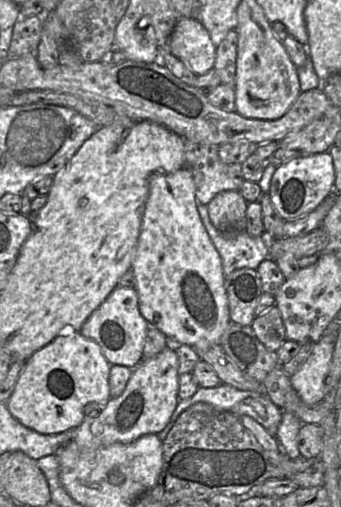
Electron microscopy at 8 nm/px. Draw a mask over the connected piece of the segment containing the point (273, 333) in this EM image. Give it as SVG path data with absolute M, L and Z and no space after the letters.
M274 304L251 323L258 340L270 351L277 352L286 341L286 330L279 308Z

